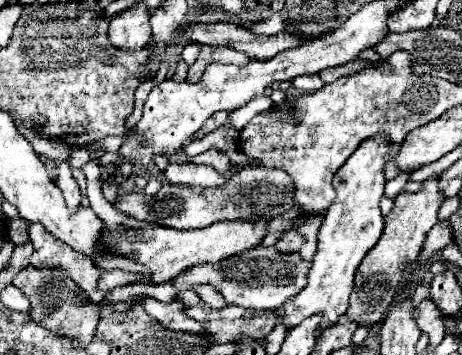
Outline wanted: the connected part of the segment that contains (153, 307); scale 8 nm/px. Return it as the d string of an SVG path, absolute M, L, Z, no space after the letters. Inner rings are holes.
M144 299L142 305L146 307L148 315L152 315L154 319L158 319L160 323L164 323L164 327L170 327L172 331L192 331L192 333L202 333L202 325L190 317L186 317L184 305L178 301L172 303L160 303L156 299Z

